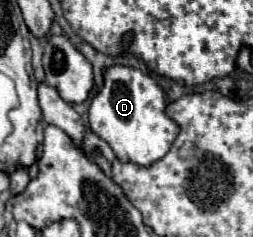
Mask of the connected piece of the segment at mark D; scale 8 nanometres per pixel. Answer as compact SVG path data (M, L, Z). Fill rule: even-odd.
M108 66L102 70L104 84L90 104L90 128L102 140L110 144L114 154L122 162L136 162L150 166L160 160L176 140L180 128L170 116L166 116L168 94L146 72L128 66Z

